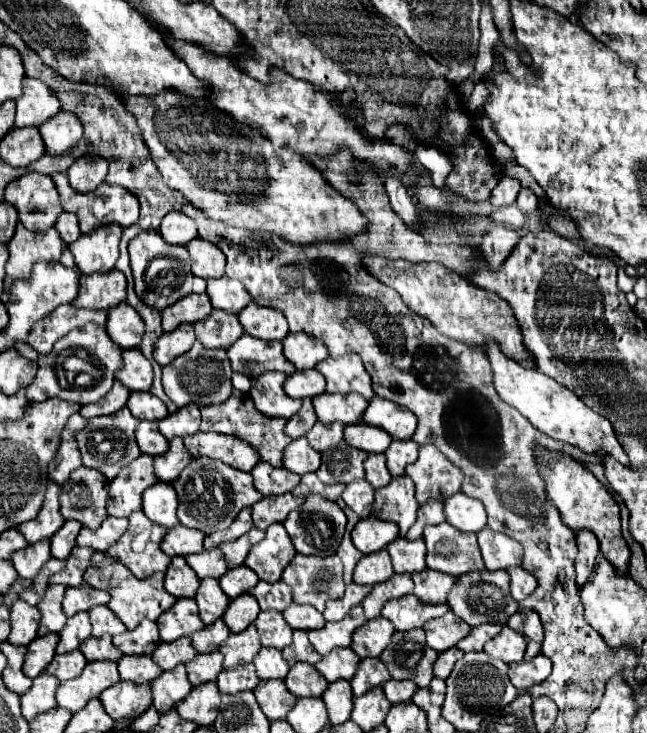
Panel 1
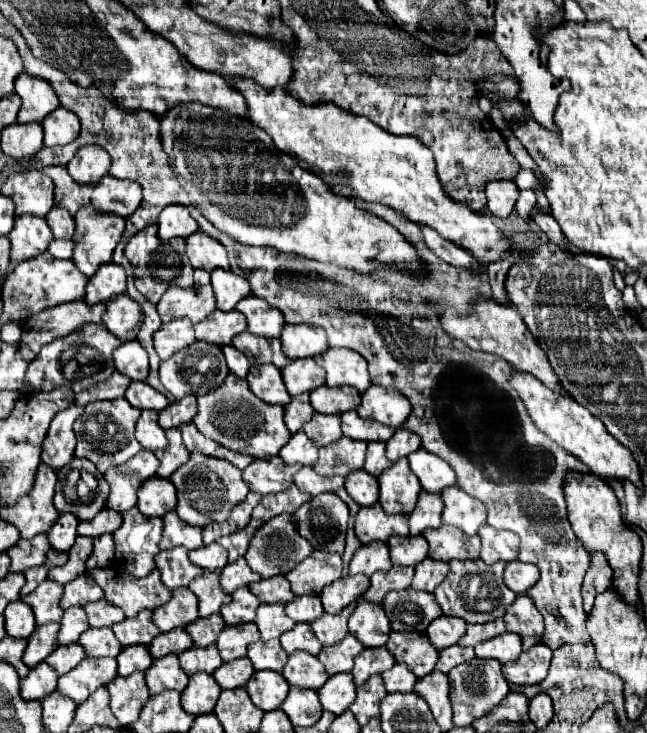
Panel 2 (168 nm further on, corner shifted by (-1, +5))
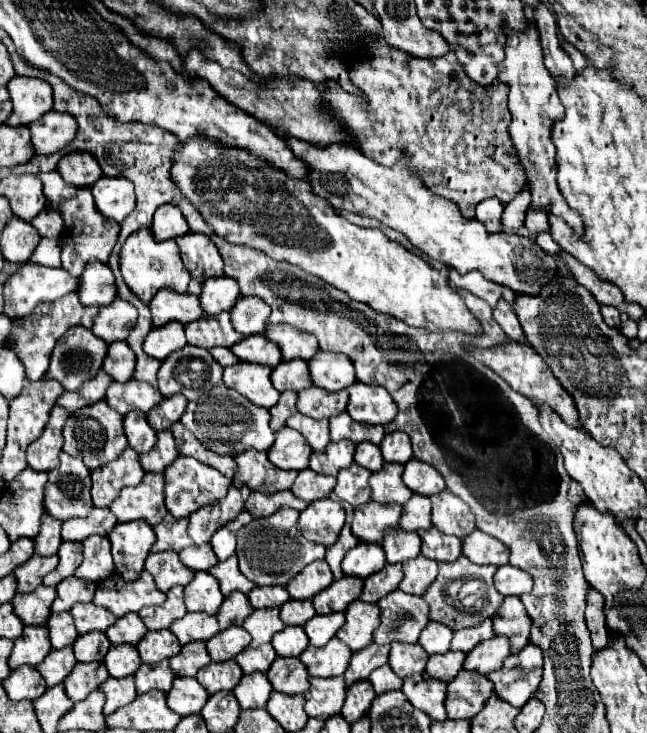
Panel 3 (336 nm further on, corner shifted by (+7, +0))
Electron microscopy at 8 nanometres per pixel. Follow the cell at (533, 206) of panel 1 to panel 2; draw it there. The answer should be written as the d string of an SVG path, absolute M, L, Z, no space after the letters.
M535 205L533 209L531 209L531 221L535 221L539 227L541 227L541 231L545 231L547 233L547 237L549 237L549 241L553 241L553 243L557 243L559 247L563 247L563 249L567 249L565 247L565 241L563 241L563 233L561 233L561 229L559 229L559 225L557 225L557 221L555 221L555 217L551 215L551 213L543 213L541 209L539 209L539 205Z

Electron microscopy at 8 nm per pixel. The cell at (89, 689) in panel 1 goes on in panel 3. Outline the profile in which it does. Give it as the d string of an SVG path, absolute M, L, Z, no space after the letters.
M77 662L73 670L67 674L67 678L63 680L63 686L67 696L73 702L81 702L95 688L99 688L107 678L109 678L109 672L103 666L103 662L87 662L87 664Z

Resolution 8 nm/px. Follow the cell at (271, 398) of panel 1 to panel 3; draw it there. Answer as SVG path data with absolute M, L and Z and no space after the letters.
M237 362L235 366L223 370L223 384L231 386L247 400L255 402L255 406L271 408L275 406L275 402L279 402L279 392L273 388L269 374L271 374L269 366Z

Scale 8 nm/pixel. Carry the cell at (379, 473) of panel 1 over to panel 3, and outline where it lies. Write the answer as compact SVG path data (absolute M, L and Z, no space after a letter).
M361 442L355 448L355 462L371 472L379 472L383 468L383 456L379 454L379 446L371 442Z

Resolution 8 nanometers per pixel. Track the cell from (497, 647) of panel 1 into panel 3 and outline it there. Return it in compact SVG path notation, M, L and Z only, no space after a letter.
M503 636L491 638L491 642L479 642L475 650L471 650L463 662L463 668L479 672L479 674L489 674L497 668L501 668L503 660L511 654L509 642Z

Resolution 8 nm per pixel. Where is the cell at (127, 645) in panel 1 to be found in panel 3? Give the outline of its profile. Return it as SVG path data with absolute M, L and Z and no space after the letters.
M131 612L131 614L125 614L123 618L119 618L113 626L109 626L105 634L107 634L107 638L109 638L109 642L113 646L125 644L125 642L127 644L135 644L135 642L139 642L147 634L147 628L141 622L139 614Z

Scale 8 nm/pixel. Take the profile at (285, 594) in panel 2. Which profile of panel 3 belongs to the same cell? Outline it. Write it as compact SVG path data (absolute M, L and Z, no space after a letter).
M255 586L247 596L253 608L279 608L291 598L285 586Z

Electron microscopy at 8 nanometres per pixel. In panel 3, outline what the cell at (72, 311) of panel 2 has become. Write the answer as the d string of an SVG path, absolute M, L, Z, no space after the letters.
M77 292L67 294L59 298L59 302L43 302L43 306L37 306L25 320L17 322L9 334L7 346L19 354L25 374L29 380L41 380L47 372L51 350L55 348L55 342L71 328L71 326L87 326L91 328L91 322L99 314L99 306L83 306L79 302Z

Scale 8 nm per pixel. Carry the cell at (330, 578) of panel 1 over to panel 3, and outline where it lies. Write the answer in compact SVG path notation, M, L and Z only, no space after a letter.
M315 560L311 566L305 566L285 588L289 590L291 598L305 600L313 598L321 590L325 590L333 582L333 574L325 560Z

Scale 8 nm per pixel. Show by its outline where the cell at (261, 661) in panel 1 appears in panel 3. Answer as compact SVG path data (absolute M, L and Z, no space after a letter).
M263 644L263 646L257 646L257 648L247 646L243 652L239 652L239 656L235 656L235 660L241 666L243 674L267 672L275 658L277 658L277 654L275 654L271 644Z

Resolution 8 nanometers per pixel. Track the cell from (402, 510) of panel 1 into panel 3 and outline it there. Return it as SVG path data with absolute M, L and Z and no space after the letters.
M385 464L383 470L373 472L369 478L371 486L371 500L375 502L395 502L395 504L405 504L413 492L407 490L407 486L401 480L403 466L401 464Z

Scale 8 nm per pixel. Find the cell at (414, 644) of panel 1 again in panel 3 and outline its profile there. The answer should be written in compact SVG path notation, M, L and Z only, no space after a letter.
M401 642L391 644L389 666L401 678L423 672L427 660L429 660L429 656L423 650L423 646L419 646L419 644L401 644Z

